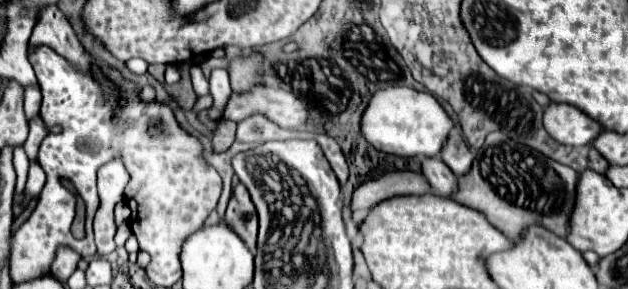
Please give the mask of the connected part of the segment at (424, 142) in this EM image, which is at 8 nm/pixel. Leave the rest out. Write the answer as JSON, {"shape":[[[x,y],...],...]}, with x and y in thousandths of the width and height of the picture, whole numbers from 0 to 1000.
{"shape":[[[616,301],[591,329],[572,439],[584,495],[610,529],[635,543],[696,543],[721,426],[686,322],[654,301]]]}

